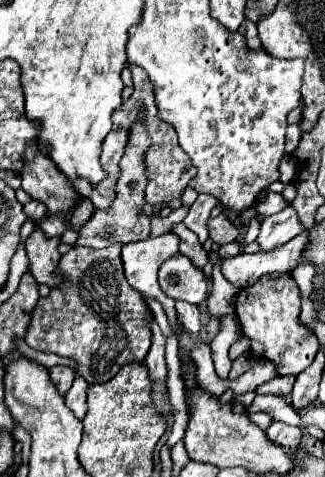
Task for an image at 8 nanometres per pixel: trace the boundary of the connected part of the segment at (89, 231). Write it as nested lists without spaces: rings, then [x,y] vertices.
[[[136,122],[134,128],[130,130],[130,142],[126,146],[126,152],[120,160],[122,174],[116,184],[116,200],[112,206],[106,210],[106,224],[92,218],[82,230],[76,240],[76,246],[90,246],[90,248],[106,248],[114,242],[136,242],[136,240],[146,240],[150,234],[150,216],[144,212],[144,186],[146,186],[146,172],[144,172],[144,152],[148,148],[150,140],[146,134],[146,126],[142,122]]]

